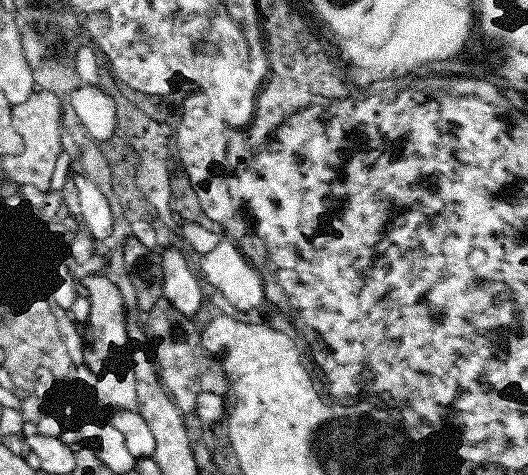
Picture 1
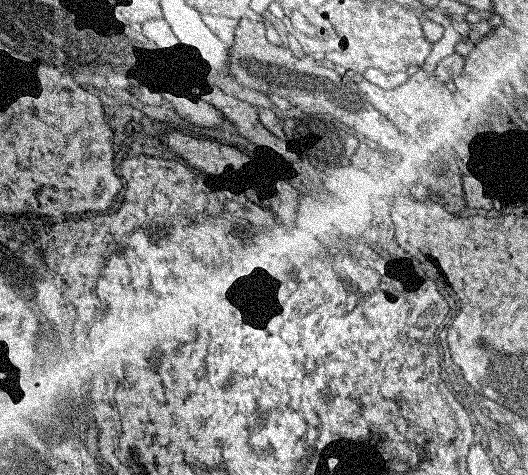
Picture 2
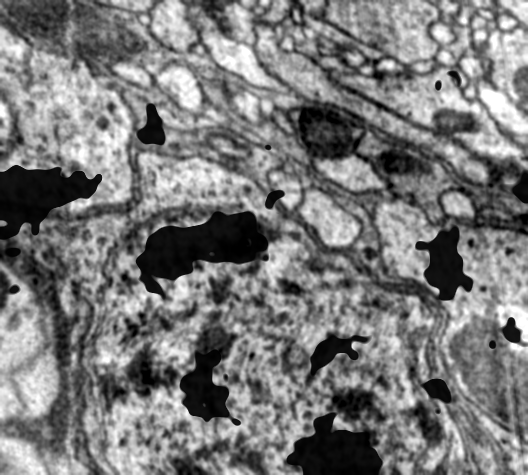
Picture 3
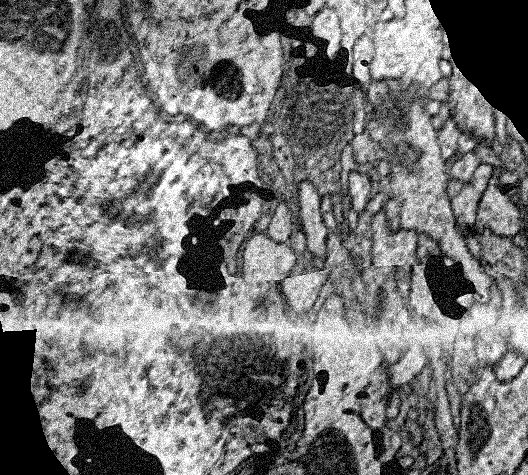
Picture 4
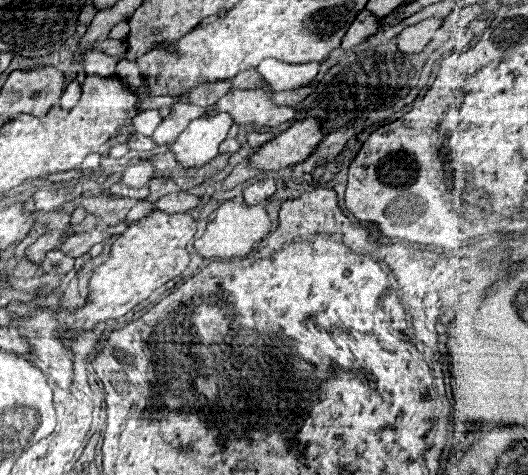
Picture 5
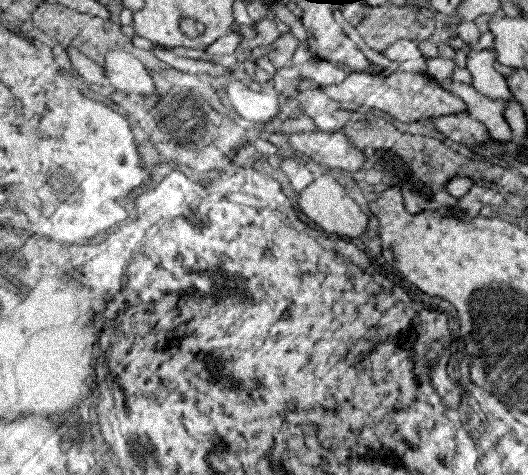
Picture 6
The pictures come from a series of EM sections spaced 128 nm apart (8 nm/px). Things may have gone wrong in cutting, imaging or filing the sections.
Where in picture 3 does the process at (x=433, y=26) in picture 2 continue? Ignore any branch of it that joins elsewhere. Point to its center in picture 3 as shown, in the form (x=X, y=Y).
(x=443, y=34)

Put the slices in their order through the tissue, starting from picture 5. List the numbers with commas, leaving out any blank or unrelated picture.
5, 4, 6, 1, 3, 2

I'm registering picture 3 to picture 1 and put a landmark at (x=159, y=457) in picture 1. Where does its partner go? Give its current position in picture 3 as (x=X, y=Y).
(x=505, y=154)

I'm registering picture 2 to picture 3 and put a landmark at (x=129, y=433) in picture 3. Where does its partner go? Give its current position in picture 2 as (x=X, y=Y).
(x=140, y=425)

